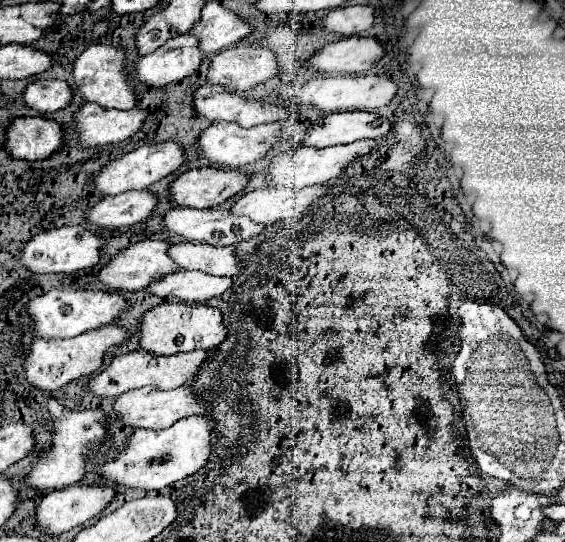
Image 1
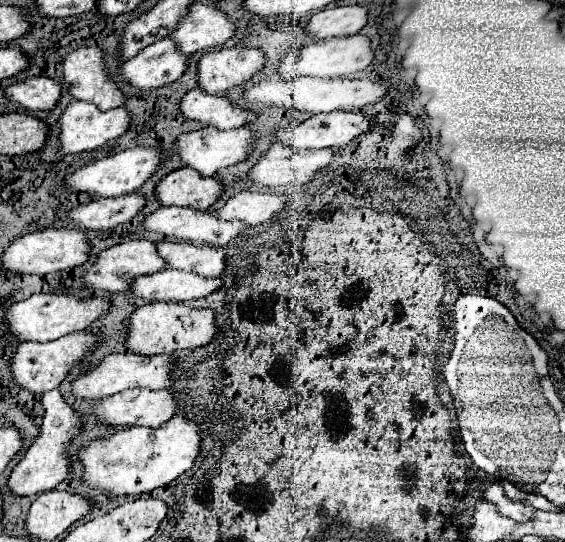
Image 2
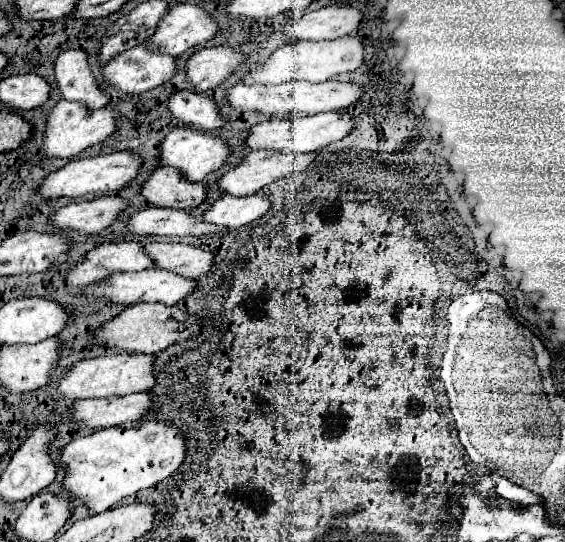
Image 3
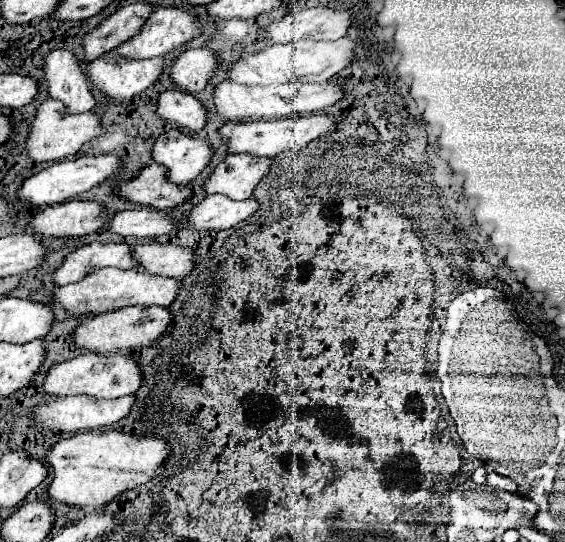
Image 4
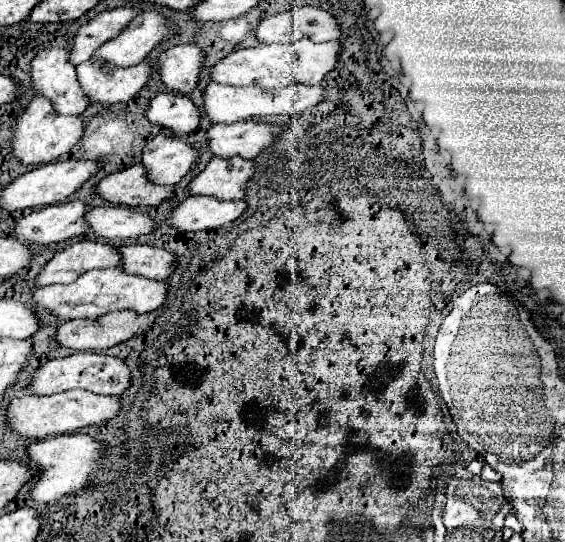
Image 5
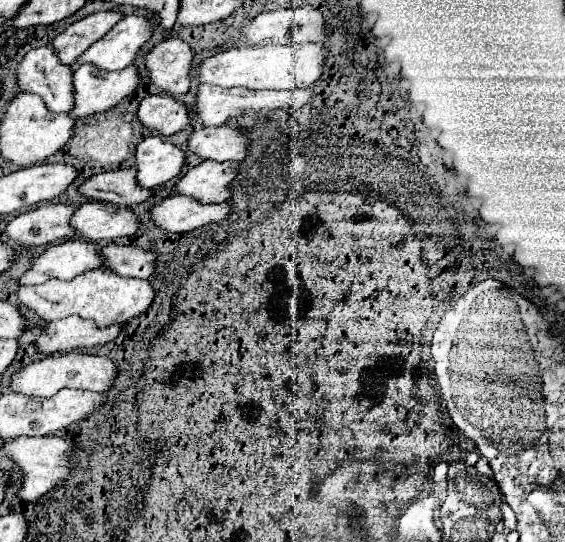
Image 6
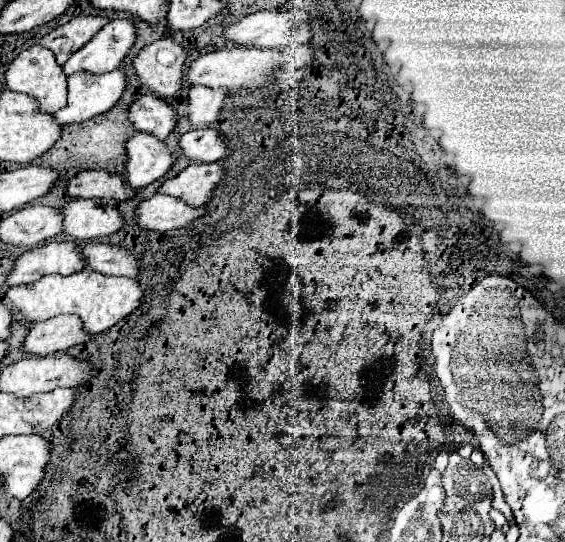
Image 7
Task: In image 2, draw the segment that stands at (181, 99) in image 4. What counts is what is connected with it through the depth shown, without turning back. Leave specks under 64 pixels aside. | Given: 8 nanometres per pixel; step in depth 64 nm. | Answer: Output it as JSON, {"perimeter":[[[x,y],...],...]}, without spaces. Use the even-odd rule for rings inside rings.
{"perimeter":[[[194,88],[184,96],[180,112],[188,120],[198,120],[204,126],[218,126],[222,130],[240,128],[258,118],[256,112],[232,104],[226,96],[206,94],[202,88]]]}

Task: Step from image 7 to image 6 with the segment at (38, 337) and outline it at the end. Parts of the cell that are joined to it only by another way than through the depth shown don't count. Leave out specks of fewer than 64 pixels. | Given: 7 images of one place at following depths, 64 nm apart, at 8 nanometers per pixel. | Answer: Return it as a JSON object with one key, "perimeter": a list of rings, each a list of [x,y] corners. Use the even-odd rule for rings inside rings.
{"perimeter":[[[68,316],[62,320],[48,322],[42,330],[42,336],[34,342],[34,348],[44,354],[58,354],[84,350],[92,346],[104,346],[116,340],[122,330],[124,324],[110,324],[102,330],[92,320]]]}

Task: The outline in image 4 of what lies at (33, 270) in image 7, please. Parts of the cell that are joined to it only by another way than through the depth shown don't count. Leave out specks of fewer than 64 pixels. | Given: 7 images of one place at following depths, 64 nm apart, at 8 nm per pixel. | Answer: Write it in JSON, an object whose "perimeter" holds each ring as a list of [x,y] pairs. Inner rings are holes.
{"perimeter":[[[92,242],[88,246],[82,246],[76,252],[72,252],[64,260],[64,264],[54,272],[54,280],[58,286],[66,286],[72,282],[80,282],[96,268],[106,268],[106,266],[114,266],[122,270],[138,268],[132,256],[132,246],[126,242],[124,244]]]}

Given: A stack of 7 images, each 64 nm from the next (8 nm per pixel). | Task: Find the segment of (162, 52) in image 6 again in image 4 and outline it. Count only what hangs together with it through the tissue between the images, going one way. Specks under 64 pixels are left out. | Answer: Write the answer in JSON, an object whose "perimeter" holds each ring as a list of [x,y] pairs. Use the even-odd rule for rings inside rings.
{"perimeter":[[[190,48],[182,52],[172,64],[172,80],[190,94],[204,90],[208,80],[220,66],[218,56],[210,48]]]}

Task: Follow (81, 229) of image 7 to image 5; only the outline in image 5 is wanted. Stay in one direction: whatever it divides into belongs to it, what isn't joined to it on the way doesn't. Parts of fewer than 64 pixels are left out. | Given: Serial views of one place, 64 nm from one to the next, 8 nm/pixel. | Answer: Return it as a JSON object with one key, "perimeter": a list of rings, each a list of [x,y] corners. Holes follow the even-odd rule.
{"perimeter":[[[128,206],[92,208],[88,214],[90,232],[102,238],[138,238],[158,230],[158,224],[148,212]]]}

